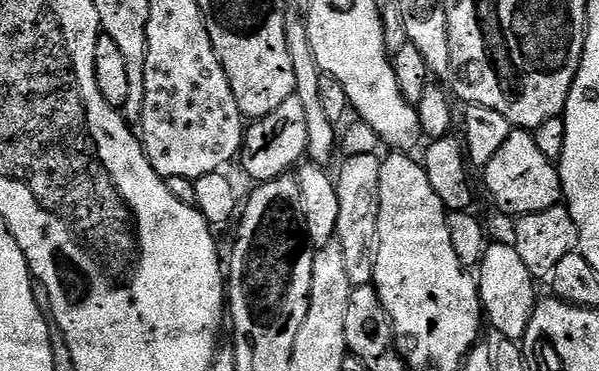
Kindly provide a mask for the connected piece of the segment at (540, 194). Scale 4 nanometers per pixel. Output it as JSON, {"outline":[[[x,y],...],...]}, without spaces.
{"outline":[[[515,128],[503,148],[495,152],[491,164],[483,168],[485,186],[493,197],[493,202],[505,214],[520,216],[531,212],[543,212],[562,201],[561,175],[554,159],[548,158],[539,150],[532,133]]]}

